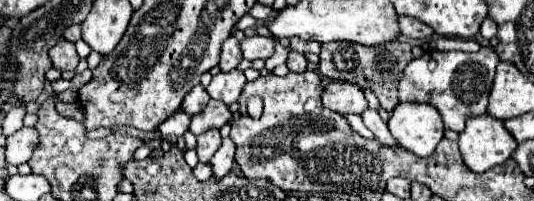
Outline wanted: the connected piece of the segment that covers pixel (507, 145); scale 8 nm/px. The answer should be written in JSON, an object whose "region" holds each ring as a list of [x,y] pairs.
{"region":[[[482,114],[478,118],[466,120],[466,128],[460,132],[458,146],[464,164],[472,172],[480,174],[506,162],[518,144],[508,130],[504,130],[502,120]]]}

